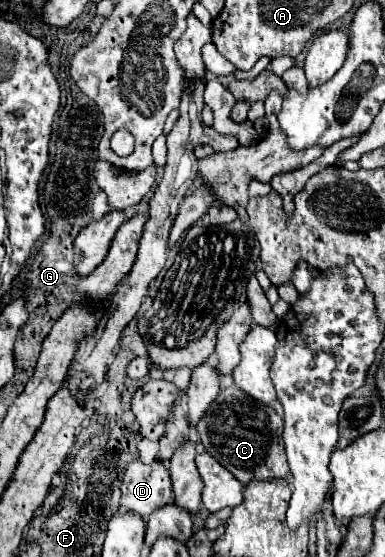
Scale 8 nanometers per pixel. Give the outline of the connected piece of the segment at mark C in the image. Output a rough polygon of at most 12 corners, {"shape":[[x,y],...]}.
{"shape":[[234,384],[196,430],[242,484],[290,476],[282,418]]}

